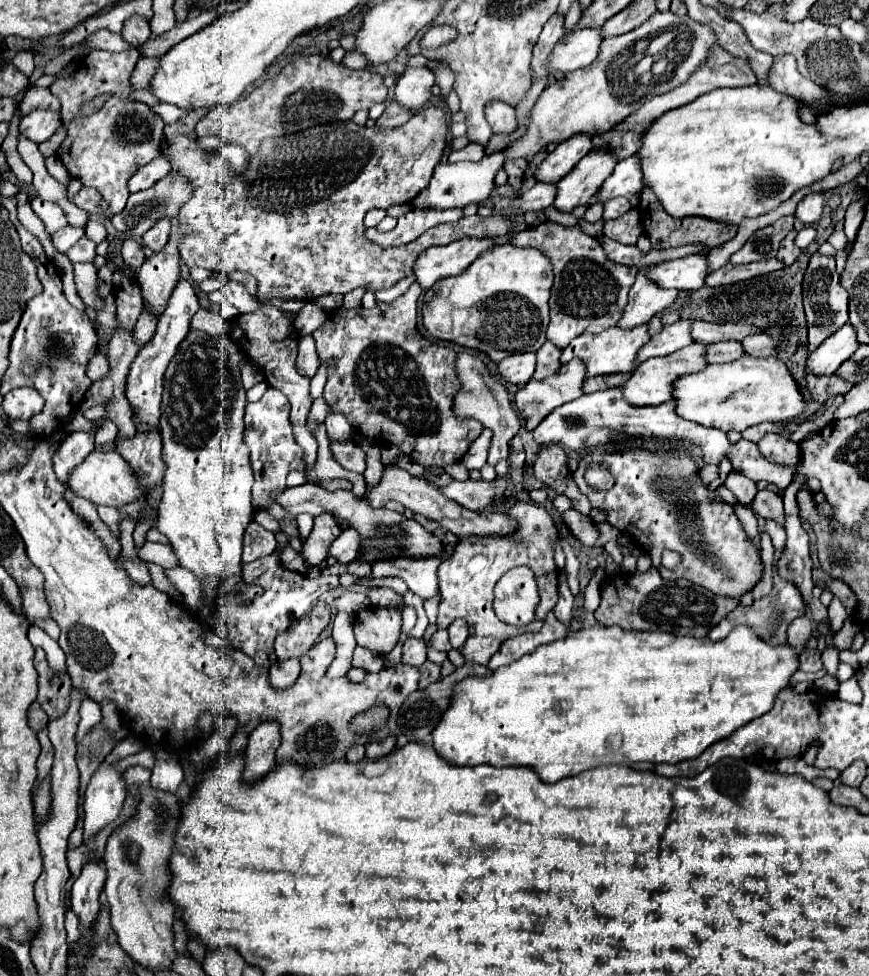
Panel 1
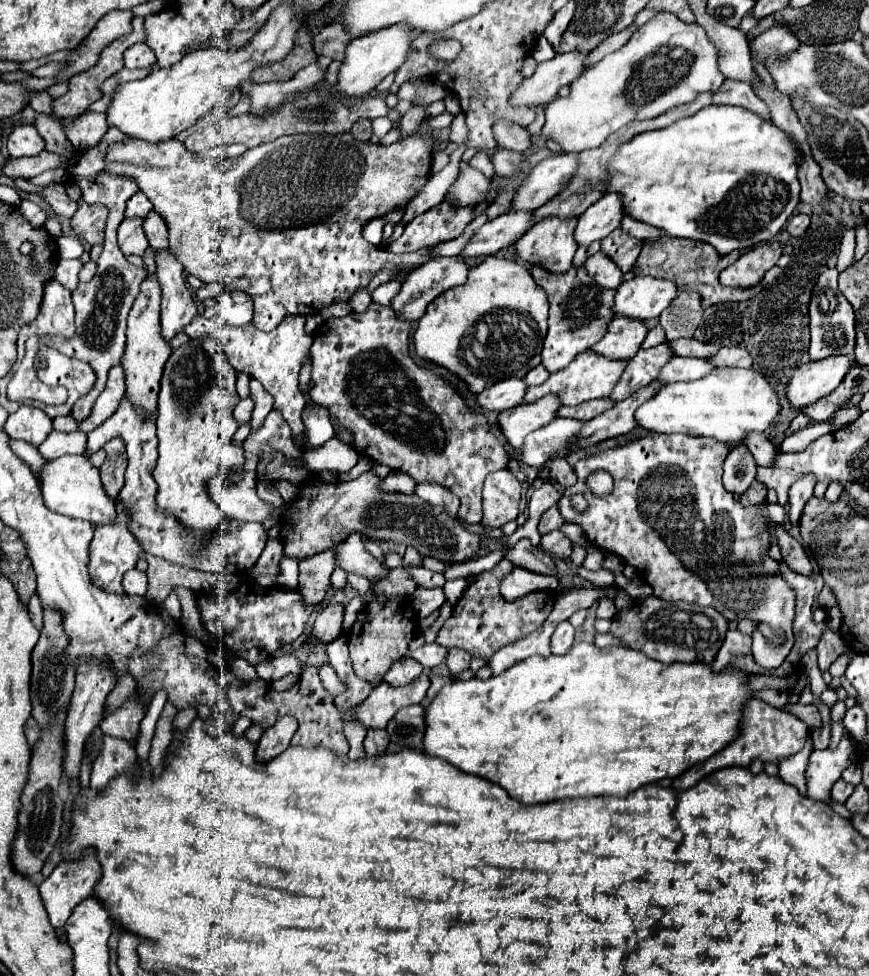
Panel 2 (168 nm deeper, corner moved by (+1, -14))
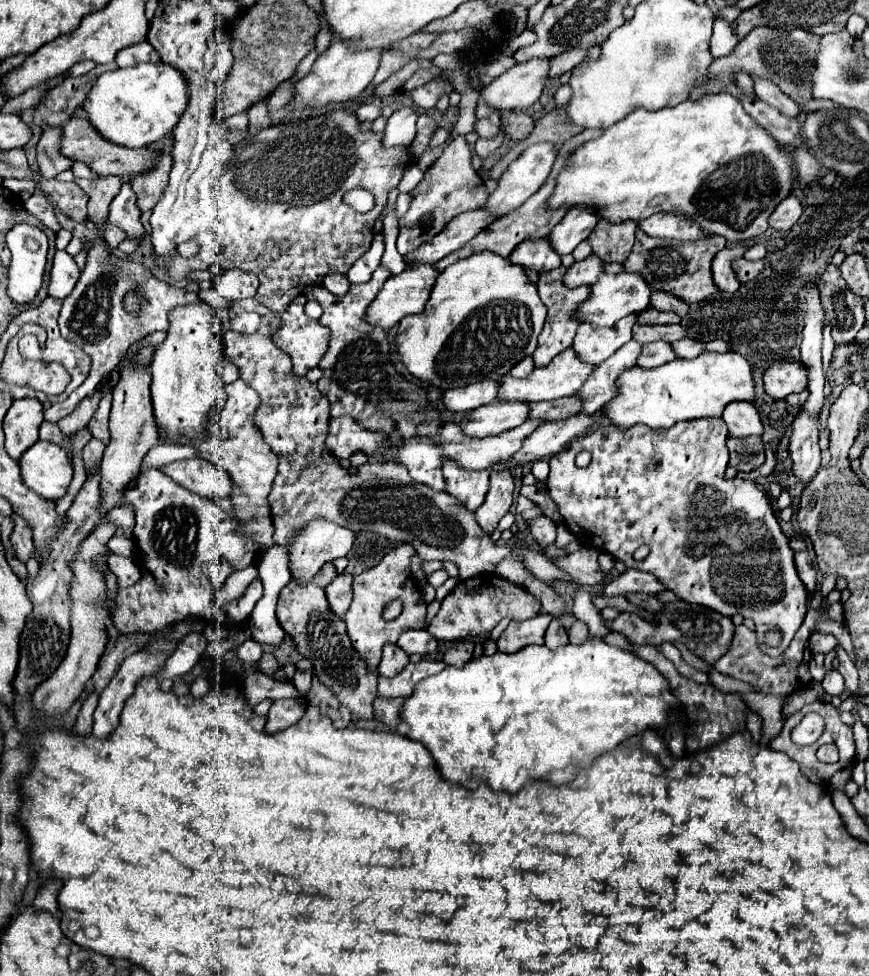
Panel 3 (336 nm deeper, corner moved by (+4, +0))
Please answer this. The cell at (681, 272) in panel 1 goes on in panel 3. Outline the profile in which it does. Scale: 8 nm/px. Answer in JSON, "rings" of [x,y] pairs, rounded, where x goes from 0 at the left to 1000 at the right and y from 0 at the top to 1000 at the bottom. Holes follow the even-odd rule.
{"rings":[[[695,280],[695,284],[690,284],[690,288],[686,288],[681,292],[681,302],[674,308],[674,313],[667,313],[665,317],[665,325],[670,329],[677,329],[681,333],[707,333],[711,327],[725,323],[725,321],[739,321],[741,317],[748,315],[748,304],[750,304],[750,296],[746,292],[746,288],[741,286],[739,280],[711,280],[711,282],[702,282]]]}

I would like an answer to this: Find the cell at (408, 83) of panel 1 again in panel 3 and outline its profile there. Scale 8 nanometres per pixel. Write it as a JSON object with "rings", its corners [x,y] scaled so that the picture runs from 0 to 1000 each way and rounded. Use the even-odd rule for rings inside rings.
{"rings":[[[463,110],[453,114],[442,134],[442,142],[440,142],[442,151],[472,149],[479,138],[479,122],[481,122],[481,116],[474,110]]]}

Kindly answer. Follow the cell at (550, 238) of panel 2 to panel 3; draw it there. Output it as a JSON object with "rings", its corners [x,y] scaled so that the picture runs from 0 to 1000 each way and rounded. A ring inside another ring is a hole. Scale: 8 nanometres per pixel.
{"rings":[[[631,243],[605,245],[587,259],[587,267],[612,278],[633,278],[644,274],[644,261],[638,257]]]}

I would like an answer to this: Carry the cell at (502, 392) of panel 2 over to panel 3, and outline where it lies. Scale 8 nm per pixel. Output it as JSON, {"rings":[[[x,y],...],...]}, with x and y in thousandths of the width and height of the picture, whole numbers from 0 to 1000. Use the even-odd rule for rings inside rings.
{"rings":[[[548,390],[543,394],[536,397],[525,397],[525,399],[516,399],[511,401],[511,415],[520,421],[543,421],[548,417],[562,415],[573,407],[575,401],[575,392],[573,390]]]}

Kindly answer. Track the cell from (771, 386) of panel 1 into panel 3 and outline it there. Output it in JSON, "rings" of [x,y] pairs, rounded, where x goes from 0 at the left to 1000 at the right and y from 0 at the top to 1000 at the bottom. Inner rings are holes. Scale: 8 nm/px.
{"rings":[[[808,362],[801,368],[778,368],[755,378],[727,376],[718,380],[711,388],[711,405],[695,419],[700,429],[711,438],[723,438],[732,433],[741,433],[750,440],[773,438],[778,431],[787,429],[808,429],[808,427],[831,427],[833,419],[842,411],[868,411],[868,378],[852,362]]]}

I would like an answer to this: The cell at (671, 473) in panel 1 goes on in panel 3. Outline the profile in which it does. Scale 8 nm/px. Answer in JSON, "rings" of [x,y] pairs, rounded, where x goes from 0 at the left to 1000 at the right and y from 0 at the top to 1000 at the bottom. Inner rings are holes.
{"rings":[[[796,429],[796,431],[780,431],[778,435],[773,435],[771,440],[748,440],[746,435],[727,435],[723,440],[713,440],[713,438],[702,438],[700,446],[697,446],[697,435],[688,438],[681,444],[667,446],[663,448],[649,462],[644,462],[642,466],[638,466],[633,470],[633,487],[631,487],[631,505],[633,509],[642,515],[644,528],[649,530],[654,542],[663,548],[663,552],[670,558],[679,558],[686,560],[690,565],[702,567],[707,573],[716,573],[723,581],[750,587],[766,603],[776,606],[783,614],[792,616],[792,618],[801,618],[801,620],[810,620],[815,624],[822,624],[826,628],[833,628],[838,632],[852,628],[856,632],[863,632],[870,638],[870,655],[872,655],[872,663],[877,669],[886,671],[886,673],[895,673],[907,659],[911,657],[914,649],[918,647],[918,642],[925,636],[925,628],[928,628],[928,601],[921,595],[916,581],[914,581],[914,565],[907,560],[907,550],[900,546],[886,511],[881,507],[881,503],[877,503],[868,493],[856,493],[856,491],[833,491],[833,483],[838,476],[838,460],[835,460],[835,450],[838,450],[838,438],[833,435],[831,429]],[[667,462],[679,462],[681,464],[681,474],[674,481],[667,481],[661,476],[661,468]],[[736,558],[746,558],[748,567],[741,575],[732,575],[727,569]],[[886,642],[895,642],[900,647],[900,659],[895,663],[881,663],[879,661],[879,647]]]}

